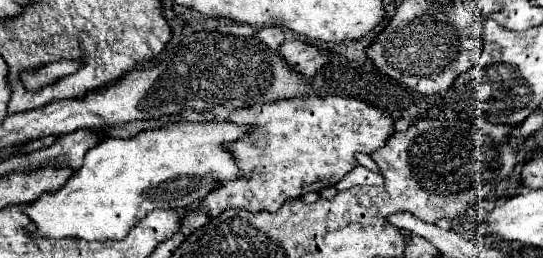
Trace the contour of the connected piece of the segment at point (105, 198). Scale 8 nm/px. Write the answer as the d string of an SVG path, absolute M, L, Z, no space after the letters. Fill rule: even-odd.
M230 120L210 122L174 122L156 130L142 130L134 138L106 138L98 146L86 152L82 168L54 194L42 194L26 208L26 214L38 226L36 236L42 238L84 238L88 242L112 238L122 240L128 230L148 212L156 208L186 208L200 202L206 194L218 188L222 182L238 180L242 172L234 162L234 156L226 148L228 142L244 138L254 126L238 126Z

